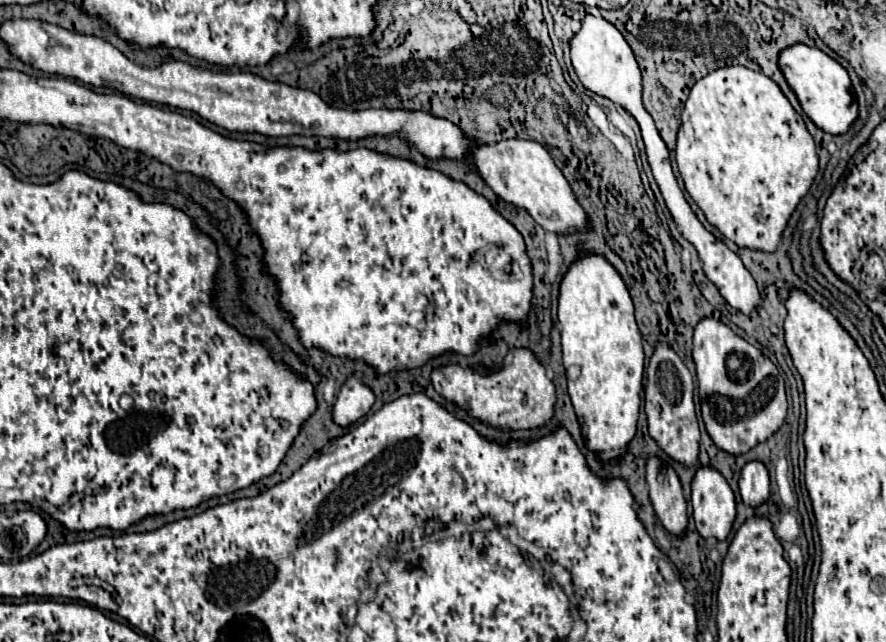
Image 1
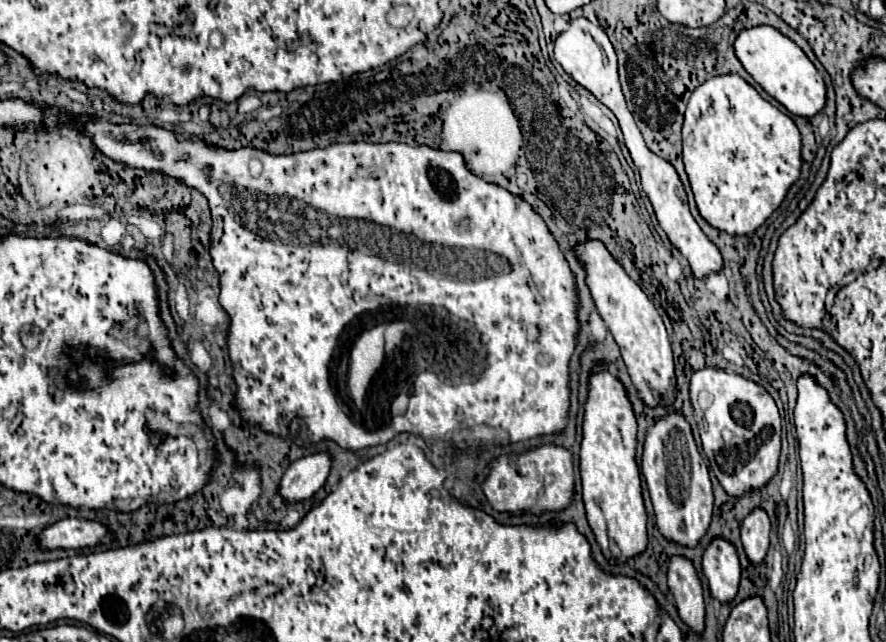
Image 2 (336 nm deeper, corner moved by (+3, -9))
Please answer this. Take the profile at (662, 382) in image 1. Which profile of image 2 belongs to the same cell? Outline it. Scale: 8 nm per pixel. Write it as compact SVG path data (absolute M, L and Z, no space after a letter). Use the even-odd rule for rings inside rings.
M674 410L658 418L652 424L652 428L648 428L640 470L646 478L648 492L654 504L656 522L662 536L678 544L696 546L698 540L706 534L706 528L710 524L714 498L708 466L704 464L696 448L690 424L686 422L682 412Z

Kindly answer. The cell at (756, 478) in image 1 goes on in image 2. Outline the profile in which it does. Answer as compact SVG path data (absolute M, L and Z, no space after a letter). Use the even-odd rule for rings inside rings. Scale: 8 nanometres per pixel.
M754 508L742 520L742 544L752 562L762 562L770 544L770 518L764 508Z

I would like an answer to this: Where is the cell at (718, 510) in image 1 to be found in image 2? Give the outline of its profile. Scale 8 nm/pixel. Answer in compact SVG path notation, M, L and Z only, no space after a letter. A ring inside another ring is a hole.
M722 536L712 538L702 556L702 570L716 600L730 602L736 596L740 582L740 560L732 542Z

